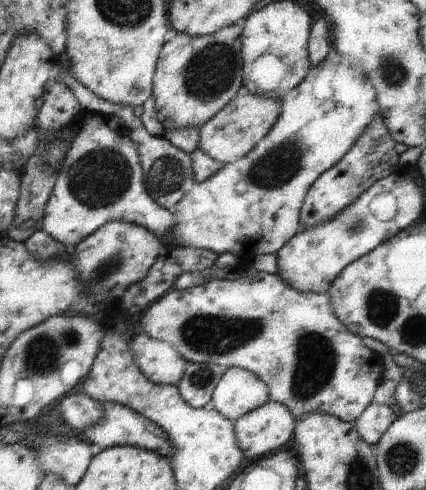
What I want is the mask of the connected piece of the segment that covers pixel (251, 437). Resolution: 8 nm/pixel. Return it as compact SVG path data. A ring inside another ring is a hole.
M270 400L233 423L238 446L250 460L291 446L295 424L284 404Z

